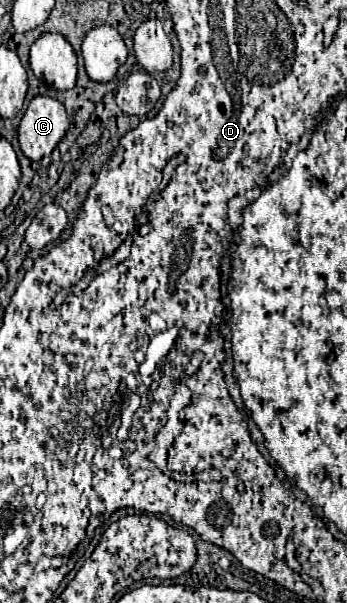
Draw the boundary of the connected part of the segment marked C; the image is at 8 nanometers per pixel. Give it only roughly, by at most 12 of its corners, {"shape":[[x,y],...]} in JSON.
{"shape":[[33,97],[19,125],[27,159],[41,161],[69,129],[65,107]]}

